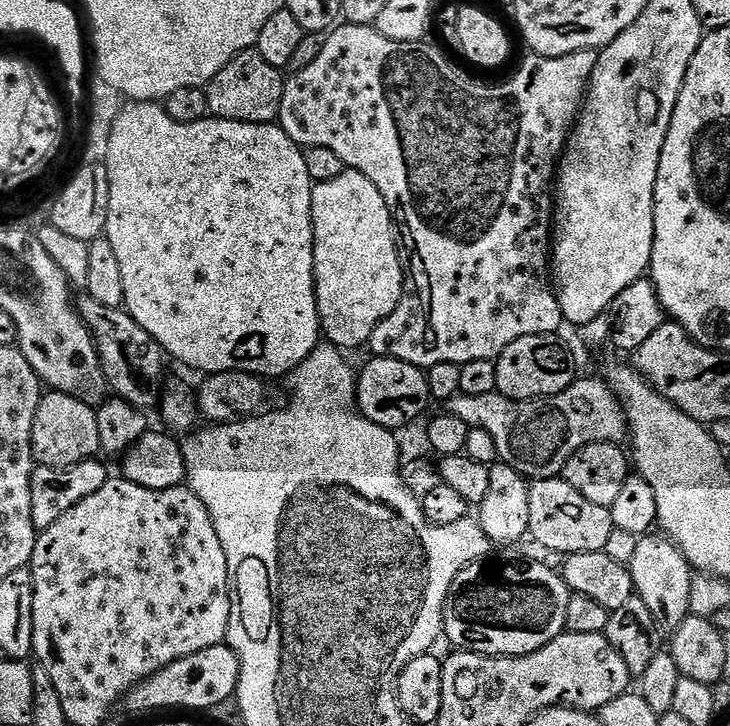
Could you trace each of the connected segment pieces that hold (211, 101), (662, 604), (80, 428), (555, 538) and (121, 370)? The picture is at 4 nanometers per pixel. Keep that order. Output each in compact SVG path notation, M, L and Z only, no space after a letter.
M255 50L238 54L206 85L208 111L221 120L237 120L247 124L270 124L280 115L285 73L270 66Z
M645 534L640 537L638 551L626 567L632 576L633 589L640 600L646 602L657 624L674 630L690 614L690 582L694 569L675 541L664 534L656 535Z
M48 390L41 395L40 405L34 414L32 431L32 459L39 466L65 468L83 460L91 460L100 452L96 408L85 400L65 392Z
M563 478L533 480L528 493L530 494L530 526L528 530L531 539L541 540L544 544L553 544L556 548L568 548L564 550L572 552L594 552L601 547L602 537L610 524L609 513L603 508L597 508L594 502L582 498L582 494L578 494L578 490L574 490L574 486L570 486Z
M85 295L84 301L79 301L78 311L84 321L92 329L92 337L96 342L96 349L100 353L101 364L104 367L104 379L107 387L112 388L119 399L127 404L134 404L141 410L155 405L158 400L156 383L160 380L160 367L166 361L165 353L159 344L153 340L138 322L126 310L107 308L93 296Z

